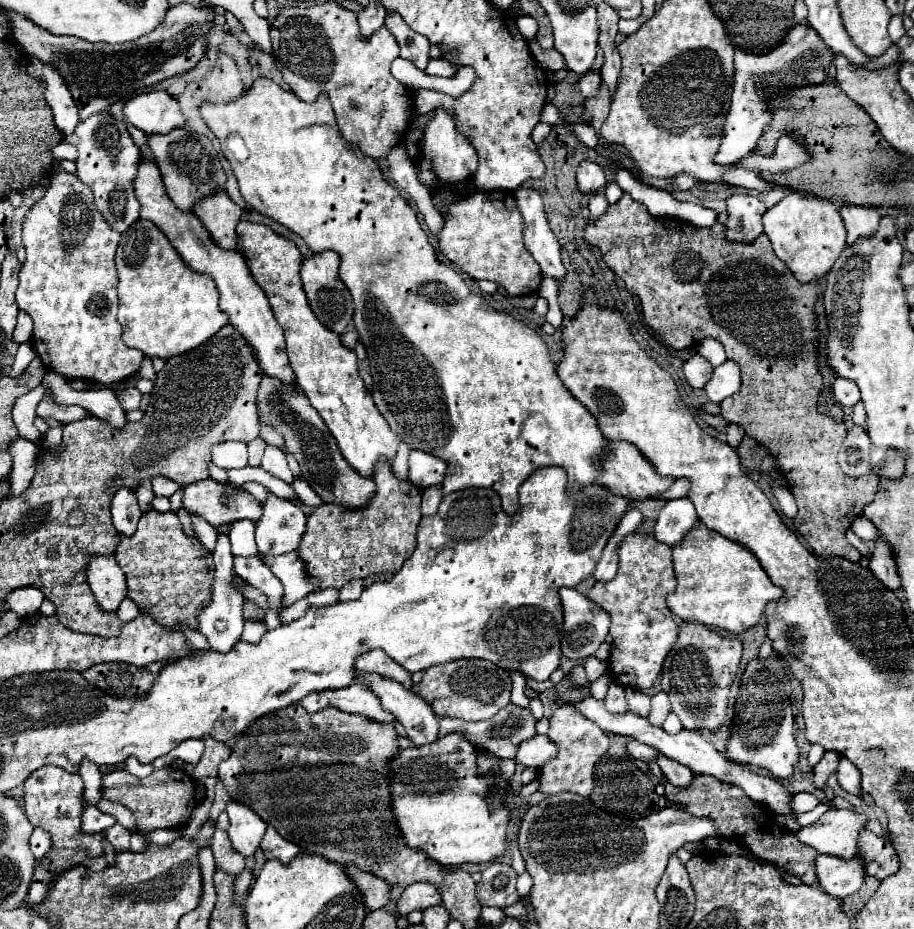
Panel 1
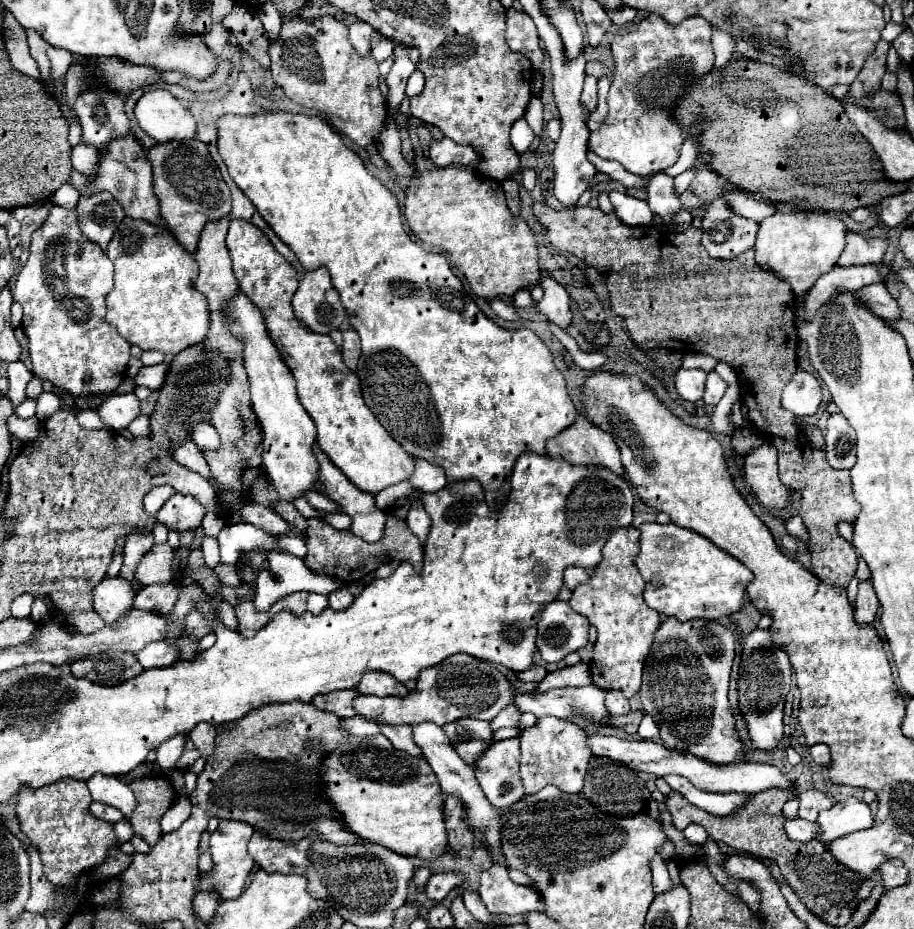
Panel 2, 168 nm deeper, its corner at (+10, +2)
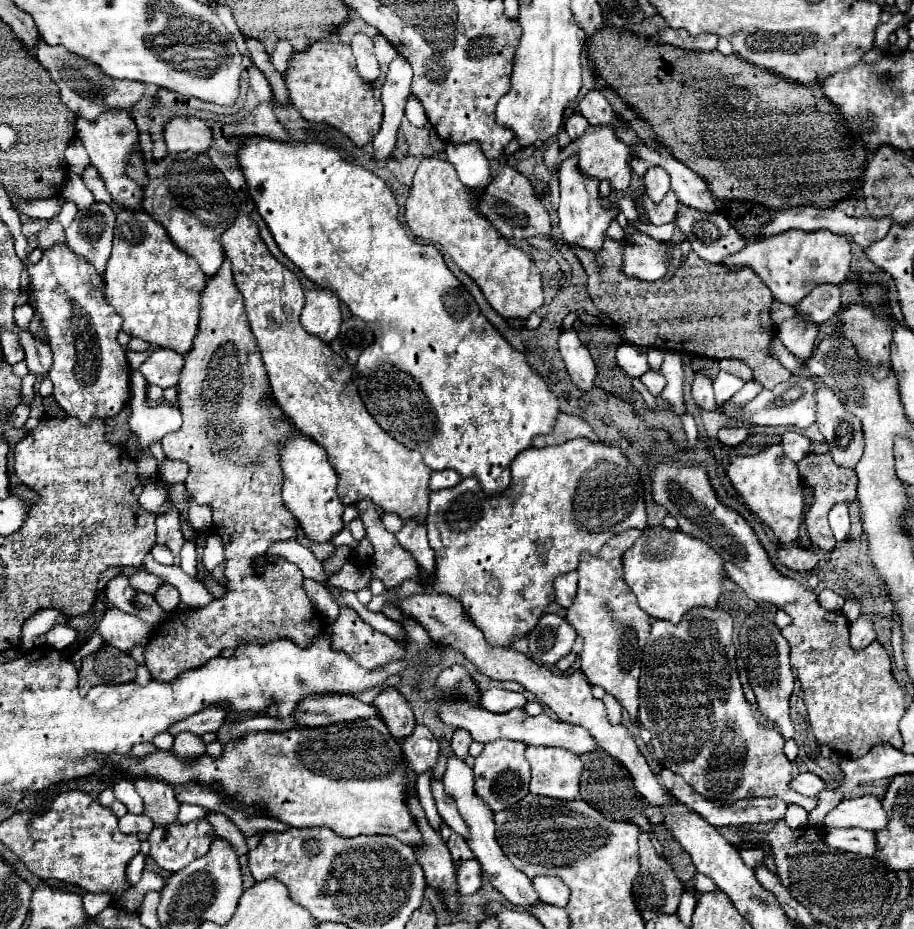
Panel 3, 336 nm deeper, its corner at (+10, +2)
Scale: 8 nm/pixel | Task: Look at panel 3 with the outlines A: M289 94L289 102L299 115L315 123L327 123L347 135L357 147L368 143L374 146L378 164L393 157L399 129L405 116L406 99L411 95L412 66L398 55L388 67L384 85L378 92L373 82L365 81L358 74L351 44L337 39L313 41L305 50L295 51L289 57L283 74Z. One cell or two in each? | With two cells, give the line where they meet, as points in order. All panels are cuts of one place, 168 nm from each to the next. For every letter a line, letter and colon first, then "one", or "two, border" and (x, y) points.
A: two, border (377, 92), (377, 97), (382, 106), (382, 117), (379, 130), (371, 140), (372, 142)

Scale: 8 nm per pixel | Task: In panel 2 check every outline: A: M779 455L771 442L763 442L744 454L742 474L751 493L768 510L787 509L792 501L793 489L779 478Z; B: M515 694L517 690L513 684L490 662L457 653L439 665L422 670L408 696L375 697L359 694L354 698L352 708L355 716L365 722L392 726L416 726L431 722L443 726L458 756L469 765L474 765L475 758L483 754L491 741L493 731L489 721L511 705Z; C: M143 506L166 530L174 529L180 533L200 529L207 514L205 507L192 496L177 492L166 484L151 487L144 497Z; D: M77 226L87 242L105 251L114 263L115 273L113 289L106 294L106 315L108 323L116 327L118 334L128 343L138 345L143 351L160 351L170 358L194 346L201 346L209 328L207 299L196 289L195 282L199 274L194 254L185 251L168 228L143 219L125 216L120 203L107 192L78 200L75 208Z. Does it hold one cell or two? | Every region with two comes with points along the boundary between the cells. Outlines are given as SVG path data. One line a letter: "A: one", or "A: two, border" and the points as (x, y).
A: one
B: two, border (488, 722), (483, 719), (463, 717), (452, 720), (443, 726)
C: two, border (176, 491), (164, 503), (155, 514)
D: two, border (125, 216), (115, 228), (105, 251)

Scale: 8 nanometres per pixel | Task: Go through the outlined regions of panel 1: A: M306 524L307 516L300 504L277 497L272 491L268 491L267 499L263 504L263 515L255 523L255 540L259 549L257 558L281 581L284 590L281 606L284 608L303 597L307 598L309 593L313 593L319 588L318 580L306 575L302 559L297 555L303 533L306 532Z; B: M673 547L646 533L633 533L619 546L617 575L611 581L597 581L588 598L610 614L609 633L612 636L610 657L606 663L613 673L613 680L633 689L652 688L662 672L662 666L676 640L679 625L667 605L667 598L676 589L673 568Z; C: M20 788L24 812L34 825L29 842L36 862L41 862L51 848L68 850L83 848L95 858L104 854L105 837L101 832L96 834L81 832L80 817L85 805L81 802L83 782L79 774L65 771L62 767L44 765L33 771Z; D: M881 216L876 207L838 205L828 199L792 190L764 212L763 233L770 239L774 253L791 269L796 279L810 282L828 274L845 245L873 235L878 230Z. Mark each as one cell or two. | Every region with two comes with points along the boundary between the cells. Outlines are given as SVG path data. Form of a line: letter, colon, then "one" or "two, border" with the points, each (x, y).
A: two, border (259, 552), (274, 555), (291, 551), (296, 552)
B: one
C: two, border (34, 828), (41, 826), (50, 835), (52, 847)
D: two, border (839, 205), (838, 212), (846, 231), (847, 243)

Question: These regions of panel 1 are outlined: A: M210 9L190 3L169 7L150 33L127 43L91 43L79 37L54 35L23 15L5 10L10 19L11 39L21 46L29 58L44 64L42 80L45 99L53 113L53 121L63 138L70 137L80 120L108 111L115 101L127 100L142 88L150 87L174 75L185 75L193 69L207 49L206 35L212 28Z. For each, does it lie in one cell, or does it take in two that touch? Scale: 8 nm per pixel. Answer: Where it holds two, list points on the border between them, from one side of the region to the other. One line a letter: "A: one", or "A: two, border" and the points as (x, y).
A: two, border (44, 64), (48, 64), (53, 68), (65, 82), (81, 119)

